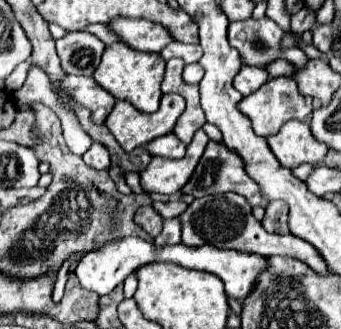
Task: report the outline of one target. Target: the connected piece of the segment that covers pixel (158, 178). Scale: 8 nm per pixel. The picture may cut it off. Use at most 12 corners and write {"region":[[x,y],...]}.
{"region":[[198,129],[182,159],[152,157],[140,171],[146,193],[178,193],[198,165],[206,133]]}

